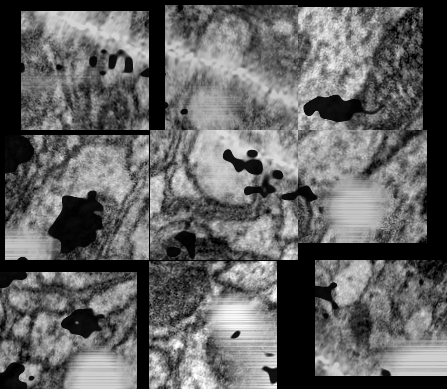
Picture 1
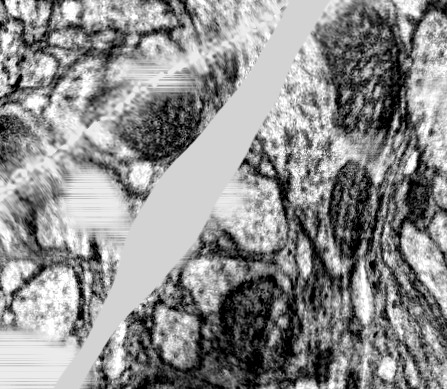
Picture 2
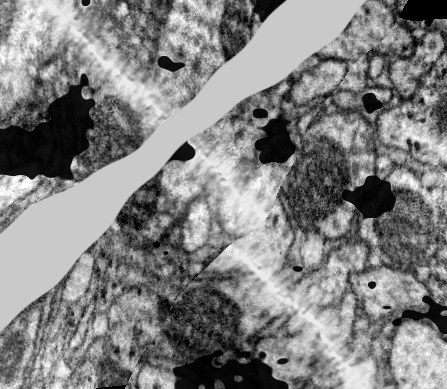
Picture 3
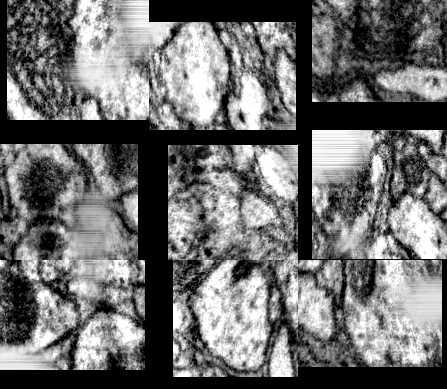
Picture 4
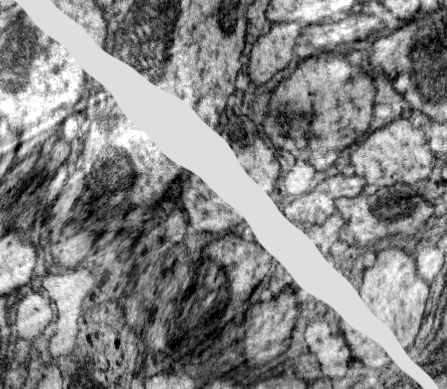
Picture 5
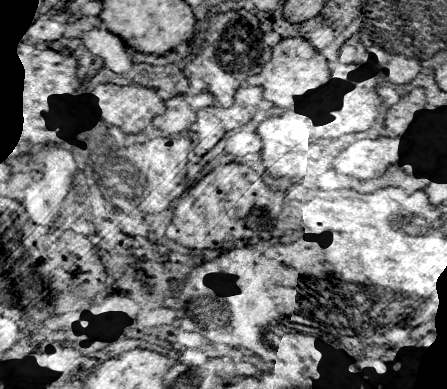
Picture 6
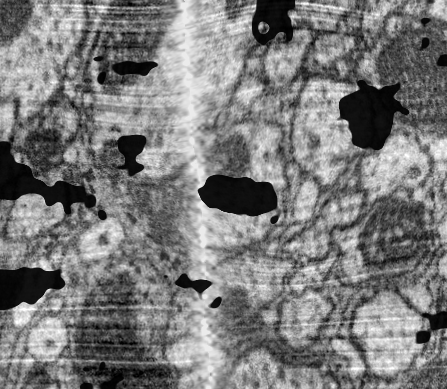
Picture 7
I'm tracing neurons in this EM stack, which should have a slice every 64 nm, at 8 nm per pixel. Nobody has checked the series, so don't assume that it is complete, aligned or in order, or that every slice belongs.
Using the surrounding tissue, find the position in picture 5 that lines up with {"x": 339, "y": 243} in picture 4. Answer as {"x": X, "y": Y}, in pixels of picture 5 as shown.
{"x": 110, "y": 263}

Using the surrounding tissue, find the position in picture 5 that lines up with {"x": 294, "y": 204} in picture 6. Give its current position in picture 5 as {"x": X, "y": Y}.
{"x": 253, "y": 99}

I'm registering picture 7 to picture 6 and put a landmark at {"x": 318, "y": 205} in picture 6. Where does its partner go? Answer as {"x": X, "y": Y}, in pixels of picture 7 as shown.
{"x": 215, "y": 106}

